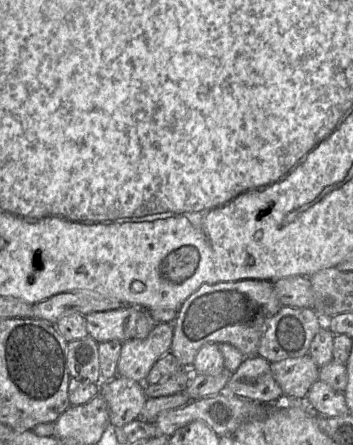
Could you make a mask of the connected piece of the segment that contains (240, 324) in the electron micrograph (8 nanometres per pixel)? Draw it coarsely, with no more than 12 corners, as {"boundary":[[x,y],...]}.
{"boundary":[[273,282],[202,285],[173,322],[170,352],[190,368],[207,343],[258,355],[282,305]]}

